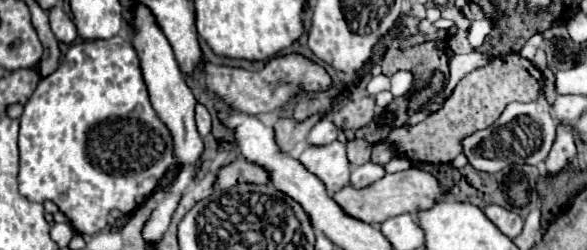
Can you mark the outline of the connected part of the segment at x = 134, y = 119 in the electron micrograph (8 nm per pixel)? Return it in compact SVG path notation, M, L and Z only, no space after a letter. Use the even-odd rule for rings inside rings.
M125 34L113 36L109 40L87 40L87 42L81 42L81 44L73 44L67 50L67 54L61 58L59 68L53 74L45 76L37 82L37 88L31 94L31 98L27 100L25 110L19 118L19 152L21 152L21 164L19 164L19 192L21 192L21 196L25 196L27 200L35 200L35 202L45 202L45 200L55 202L59 206L59 210L65 216L69 216L75 230L81 232L81 234L97 234L99 230L105 228L107 214L113 208L129 214L147 196L151 196L151 192L157 186L157 180L161 180L167 166L171 166L175 162L175 158L173 158L173 150L171 150L171 134L169 134L167 126L159 120L159 116L155 114L155 110L149 102L149 94L147 94L147 88L145 88L145 82L143 82L137 52L135 52L131 40Z

